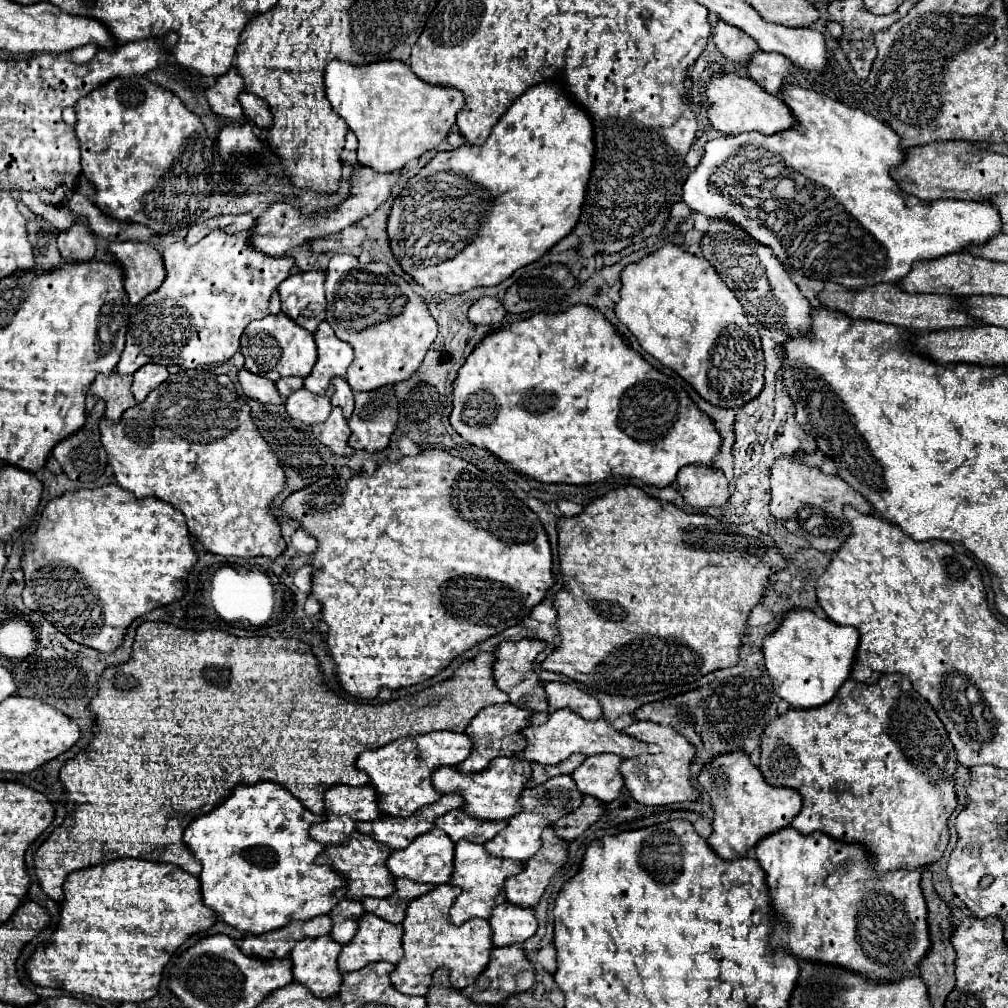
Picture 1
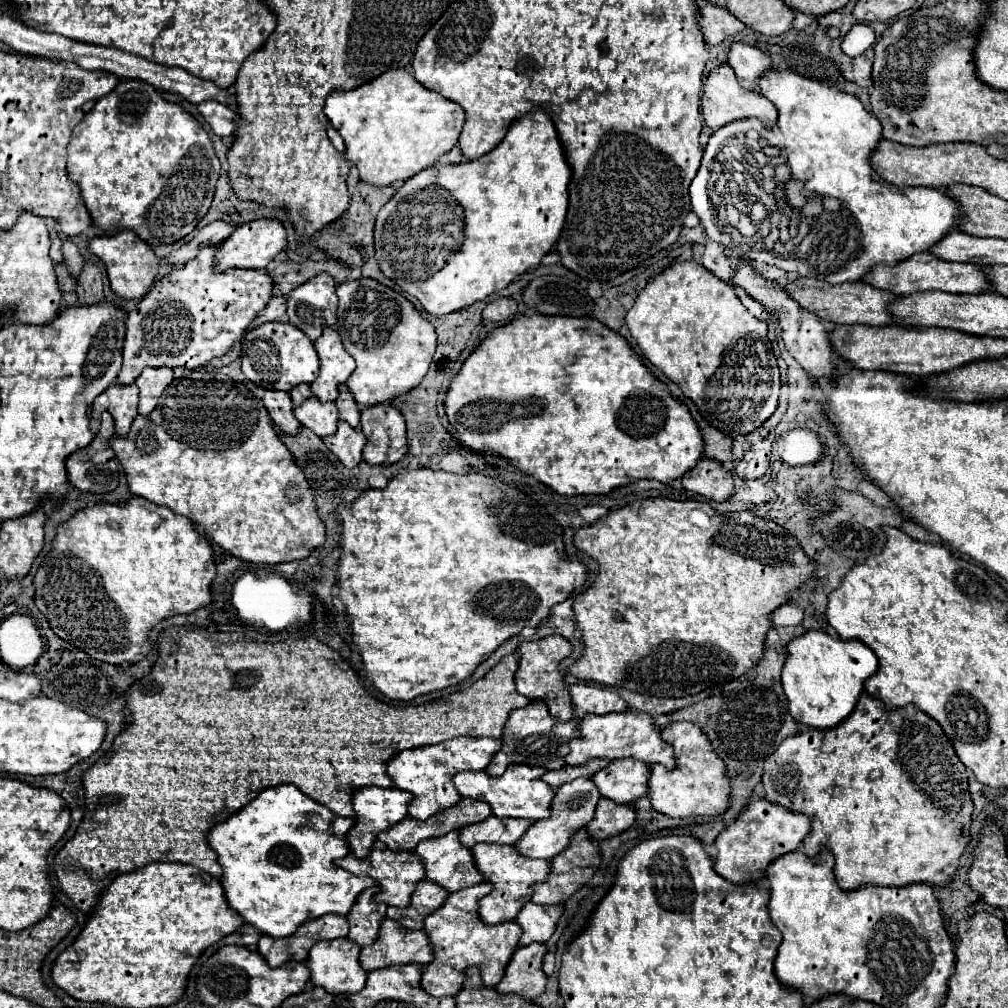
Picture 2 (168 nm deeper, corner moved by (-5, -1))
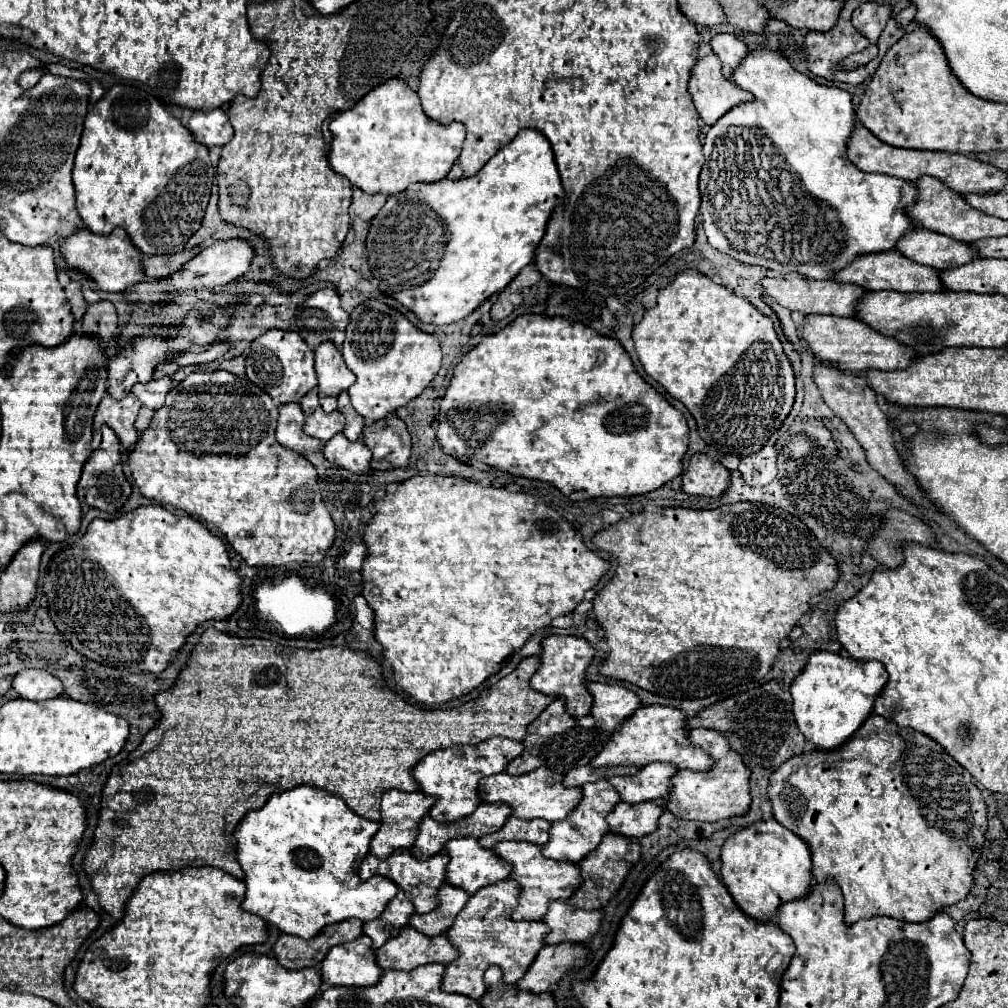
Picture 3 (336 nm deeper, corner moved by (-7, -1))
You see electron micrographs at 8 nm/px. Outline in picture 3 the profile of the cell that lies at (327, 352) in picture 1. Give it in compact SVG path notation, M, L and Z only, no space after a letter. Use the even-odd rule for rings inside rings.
M332 341L318 345L318 349L314 349L314 355L316 355L320 407L326 413L332 413L336 409L338 395L342 391L346 391L356 381L356 377L346 367L342 353L336 349L336 345Z

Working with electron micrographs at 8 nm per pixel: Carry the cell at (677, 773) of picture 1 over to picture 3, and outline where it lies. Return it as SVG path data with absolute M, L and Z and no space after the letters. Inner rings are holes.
M692 729L690 741L700 745L714 761L714 769L708 771L678 771L674 775L674 789L668 797L668 811L672 811L680 819L696 819L696 821L720 821L736 815L746 815L750 809L750 769L742 763L742 757L732 751L728 739L716 729Z

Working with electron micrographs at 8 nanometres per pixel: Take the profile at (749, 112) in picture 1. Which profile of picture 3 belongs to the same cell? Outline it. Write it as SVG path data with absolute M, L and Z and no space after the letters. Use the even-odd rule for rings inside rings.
M710 53L696 61L690 71L688 93L706 125L714 125L734 105L750 101L750 93L738 89L734 81L722 77L718 59Z

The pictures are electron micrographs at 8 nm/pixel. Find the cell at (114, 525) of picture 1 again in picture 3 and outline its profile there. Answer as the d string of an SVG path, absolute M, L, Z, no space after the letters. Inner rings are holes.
M146 505L146 507L138 507L130 513L126 513L120 519L114 521L104 521L104 519L94 519L86 531L86 535L78 541L72 543L68 549L60 551L44 577L44 593L48 599L48 613L54 621L54 625L58 627L58 631L66 637L66 641L70 641L70 645L86 655L88 659L102 663L102 665L110 665L114 669L124 669L130 673L142 673L142 671L150 671L150 673L162 673L178 655L178 651L182 649L182 645L186 643L186 637L194 633L194 629L208 621L208 619L228 619L242 603L242 577L238 575L238 571L232 569L230 565L230 557L226 551L226 545L222 543L222 539L218 535L214 535L212 531L208 531L200 521L196 521L190 515L176 515L160 505Z

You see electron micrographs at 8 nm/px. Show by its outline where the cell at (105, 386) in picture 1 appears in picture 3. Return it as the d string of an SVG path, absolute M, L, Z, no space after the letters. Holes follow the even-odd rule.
M132 393L122 401L114 401L110 395L104 395L94 417L94 429L100 431L102 425L108 425L118 435L122 447L128 451L138 439L138 433L134 429L138 411L140 411L140 401Z

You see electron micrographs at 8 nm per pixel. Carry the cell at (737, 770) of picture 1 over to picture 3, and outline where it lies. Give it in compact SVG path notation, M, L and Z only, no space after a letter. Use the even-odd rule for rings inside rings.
M774 819L738 831L722 847L722 881L736 905L756 921L774 921L780 905L806 897L812 885L810 869L812 859L806 843Z

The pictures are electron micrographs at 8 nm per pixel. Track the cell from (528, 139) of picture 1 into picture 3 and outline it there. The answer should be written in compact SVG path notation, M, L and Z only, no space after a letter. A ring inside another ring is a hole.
M524 129L516 135L516 139L506 145L504 149L500 149L482 169L478 175L468 177L468 179L458 179L458 181L450 181L450 179L442 179L438 183L414 183L410 185L404 193L392 195L388 197L386 205L380 209L380 213L370 221L370 231L366 237L366 249L368 249L368 265L372 271L372 277L378 281L378 287L384 295L394 297L396 301L400 301L400 305L404 305L408 311L412 311L422 323L432 323L432 325L448 325L454 321L460 321L464 317L468 317L482 301L486 301L490 295L504 291L504 287L518 275L518 271L526 265L530 265L534 259L534 249L538 247L538 241L542 237L542 229L546 229L546 221L550 219L550 213L554 211L554 205L558 205L558 201L562 199L562 185L560 185L560 175L558 169L554 165L554 153L550 149L550 143L546 141L546 137L542 137L542 133L538 133L536 129Z

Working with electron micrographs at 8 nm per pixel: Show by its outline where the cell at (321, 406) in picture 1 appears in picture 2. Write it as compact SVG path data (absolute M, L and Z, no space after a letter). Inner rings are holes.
M318 397L306 399L300 407L294 407L294 417L308 429L312 429L318 437L326 437L336 433L338 409L332 401L322 403Z

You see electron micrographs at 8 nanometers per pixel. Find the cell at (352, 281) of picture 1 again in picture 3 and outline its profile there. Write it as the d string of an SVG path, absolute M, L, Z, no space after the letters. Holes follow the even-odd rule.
M372 299L354 309L350 315L350 323L346 329L346 341L342 345L342 355L348 365L348 369L356 375L356 383L348 389L348 395L352 399L354 409L366 419L366 423L380 421L394 413L398 407L404 407L408 401L418 397L434 379L434 375L440 369L442 351L434 335L422 333L416 329L404 315L392 311L388 305Z

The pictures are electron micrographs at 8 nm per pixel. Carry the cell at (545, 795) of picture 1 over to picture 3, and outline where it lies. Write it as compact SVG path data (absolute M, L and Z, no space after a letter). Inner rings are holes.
M602 779L602 781L590 783L590 785L582 785L582 793L584 793L584 797L582 797L578 809L572 811L572 817L554 823L554 829L550 829L550 841L542 847L550 859L578 863L586 857L586 853L594 851L596 845L602 841L602 837L610 831L606 817L620 803L618 791L606 779Z

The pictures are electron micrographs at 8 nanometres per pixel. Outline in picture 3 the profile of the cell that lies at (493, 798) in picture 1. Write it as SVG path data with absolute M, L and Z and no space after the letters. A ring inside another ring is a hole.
M536 769L534 773L526 773L526 775L508 775L508 773L498 773L498 775L490 775L486 779L482 779L480 785L480 797L486 803L508 803L514 809L514 817L520 819L546 819L550 823L554 821L564 821L580 803L582 799L582 789L574 787L568 789L562 785L564 775L554 773L550 769Z

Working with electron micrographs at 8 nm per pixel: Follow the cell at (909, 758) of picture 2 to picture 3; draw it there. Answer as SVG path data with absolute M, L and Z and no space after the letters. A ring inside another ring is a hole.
M870 715L866 723L858 729L858 733L842 749L836 749L830 753L812 751L810 755L792 757L790 761L786 761L786 765L782 765L778 771L770 775L768 799L772 803L774 819L782 823L786 829L790 829L794 835L798 835L802 841L806 841L806 845L810 847L814 879L818 883L834 881L840 887L844 905L846 905L844 907L846 925L854 925L856 921L878 917L878 915L908 921L908 923L924 923L932 919L936 911L962 901L974 885L972 873L976 869L976 861L980 859L980 849L986 841L984 839L984 831L988 827L986 803L980 795L980 789L974 783L974 777L970 777L970 773L962 769L962 765L958 765L936 741L930 741L930 737L926 737L924 733L914 733L914 729L898 729L898 725L888 723L878 715Z

